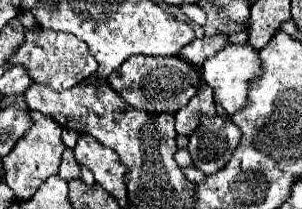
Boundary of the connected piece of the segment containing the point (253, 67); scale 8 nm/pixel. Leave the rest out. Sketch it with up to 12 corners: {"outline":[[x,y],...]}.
{"outline":[[226,43],[202,79],[232,117],[246,107],[262,61],[250,43]]}

